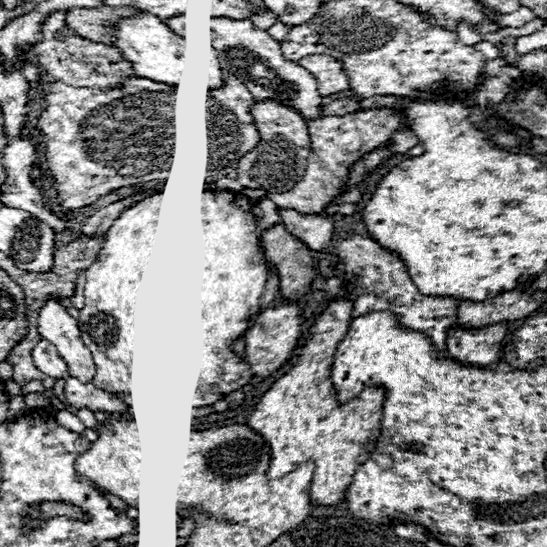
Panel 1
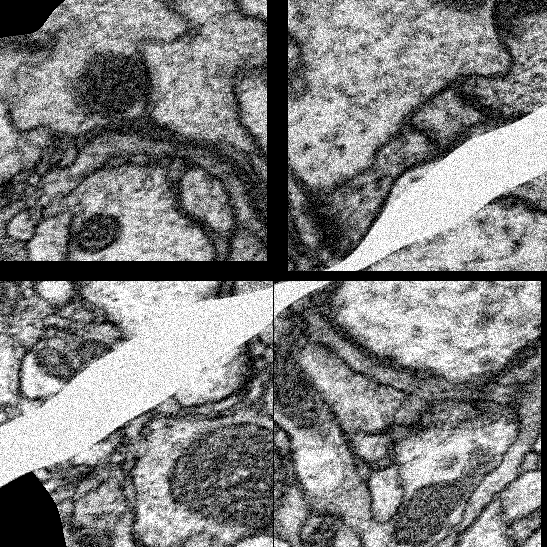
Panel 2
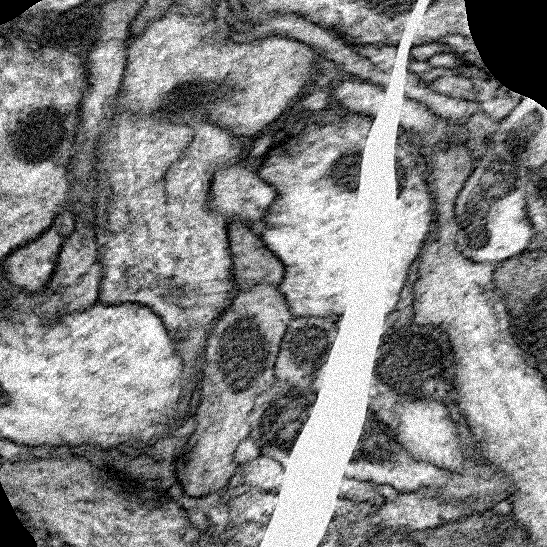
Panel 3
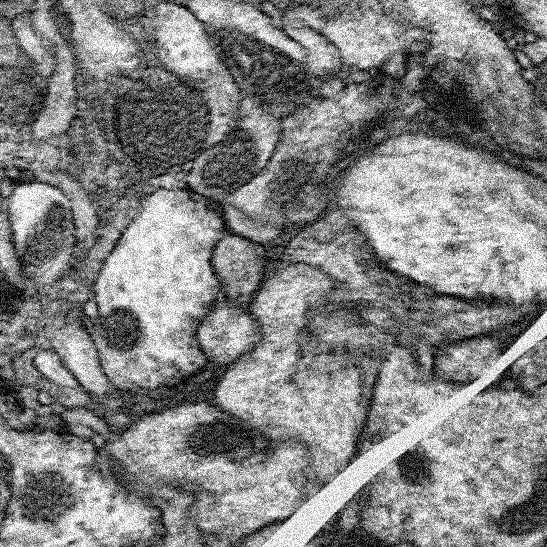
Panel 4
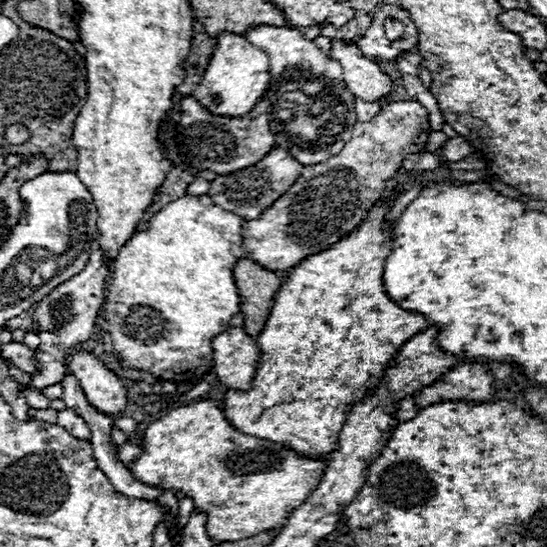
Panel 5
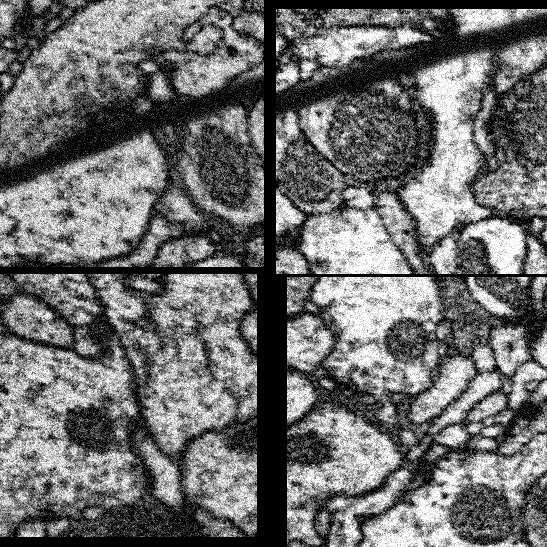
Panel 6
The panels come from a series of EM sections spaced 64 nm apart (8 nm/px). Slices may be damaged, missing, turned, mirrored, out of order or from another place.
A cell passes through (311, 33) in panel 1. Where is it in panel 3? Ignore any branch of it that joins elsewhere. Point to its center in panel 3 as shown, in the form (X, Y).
(263, 505)

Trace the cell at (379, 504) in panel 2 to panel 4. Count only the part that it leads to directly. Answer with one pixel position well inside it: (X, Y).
(323, 57)

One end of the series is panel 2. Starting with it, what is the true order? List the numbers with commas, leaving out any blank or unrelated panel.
2, 1, 4, 6, 3, 5

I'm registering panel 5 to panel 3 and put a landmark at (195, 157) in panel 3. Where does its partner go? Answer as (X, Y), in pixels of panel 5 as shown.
(258, 404)

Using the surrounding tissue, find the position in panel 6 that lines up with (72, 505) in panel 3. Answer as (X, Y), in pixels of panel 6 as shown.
(29, 114)

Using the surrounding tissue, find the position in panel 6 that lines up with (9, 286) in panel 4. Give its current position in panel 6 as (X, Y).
(529, 315)

